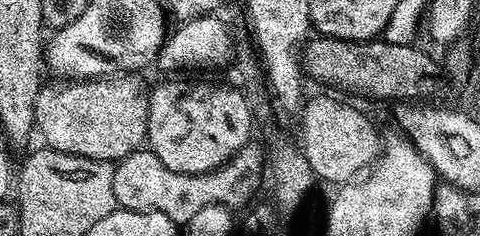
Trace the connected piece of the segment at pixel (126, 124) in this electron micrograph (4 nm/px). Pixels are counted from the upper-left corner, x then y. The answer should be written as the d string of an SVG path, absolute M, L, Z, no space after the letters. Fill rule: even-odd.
M119 72L97 80L43 83L36 94L34 127L58 152L117 162L146 144L150 88L138 72Z

